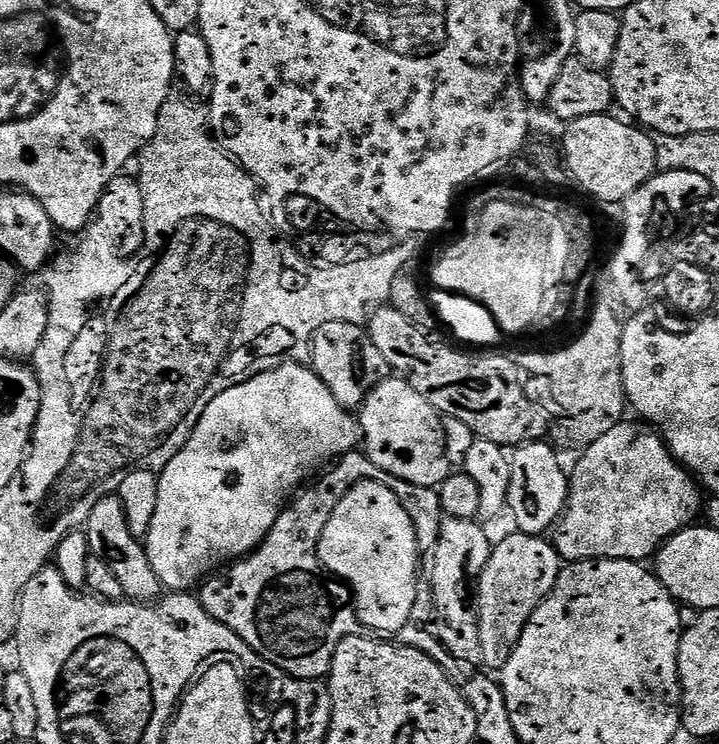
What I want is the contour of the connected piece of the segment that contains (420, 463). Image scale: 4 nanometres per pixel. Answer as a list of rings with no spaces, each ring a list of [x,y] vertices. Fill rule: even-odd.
[[[402,378],[382,381],[365,398],[358,419],[363,451],[379,468],[394,474],[394,478],[402,478],[414,486],[439,489],[445,478],[452,475],[454,465],[446,454],[440,413]]]

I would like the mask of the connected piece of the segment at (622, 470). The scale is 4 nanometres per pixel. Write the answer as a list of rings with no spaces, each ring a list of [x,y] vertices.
[[[621,422],[616,424],[614,430],[606,430],[606,434],[602,434],[602,438],[598,438],[594,443],[587,445],[587,447],[581,451],[584,453],[581,454],[580,461],[576,464],[576,469],[571,469],[570,483],[568,486],[568,507],[564,509],[563,516],[560,517],[554,528],[554,533],[556,532],[556,537],[554,537],[556,553],[559,554],[561,561],[635,560],[637,562],[648,562],[655,557],[661,546],[663,546],[669,538],[681,532],[684,528],[693,527],[701,515],[702,500],[700,504],[700,492],[702,493],[702,488],[696,477],[689,472],[683,464],[674,459],[671,449],[669,449],[668,445],[664,442],[664,437],[661,436],[655,428],[644,422],[635,422],[636,424],[628,423],[629,422]]]

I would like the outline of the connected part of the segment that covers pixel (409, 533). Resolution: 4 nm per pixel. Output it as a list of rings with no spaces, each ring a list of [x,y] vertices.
[[[363,480],[347,492],[327,522],[319,540],[319,558],[332,575],[351,587],[357,616],[365,629],[397,635],[415,615],[418,547],[413,520],[397,495],[380,482]]]

